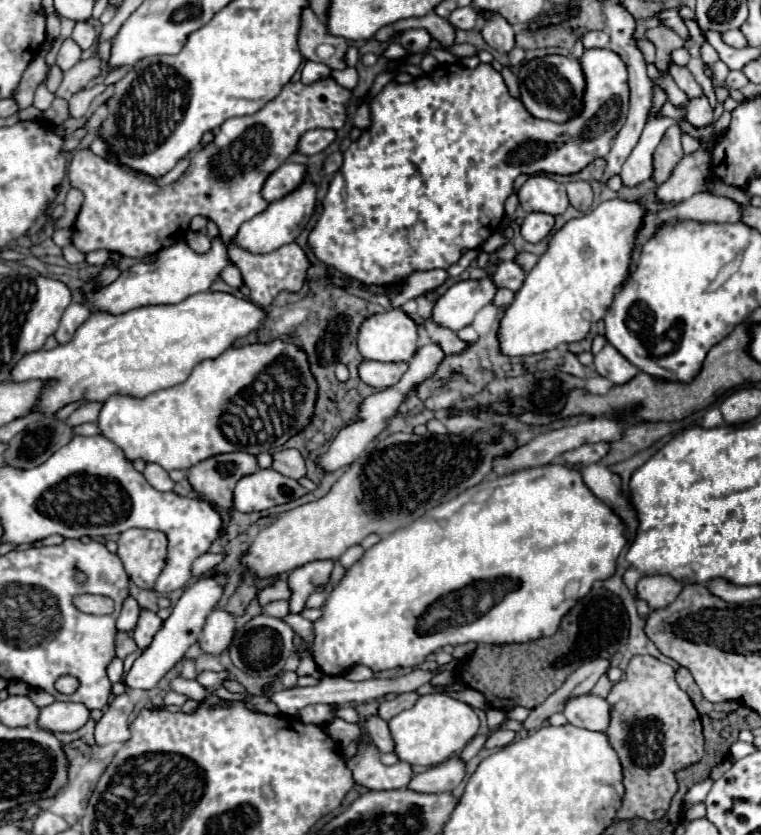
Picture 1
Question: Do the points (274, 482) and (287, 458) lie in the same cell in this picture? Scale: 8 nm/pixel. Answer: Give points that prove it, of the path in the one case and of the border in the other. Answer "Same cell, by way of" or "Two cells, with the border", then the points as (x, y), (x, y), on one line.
Two cells, with the border (271, 468), (274, 469), (274, 471), (278, 471), (278, 473), (285, 475), (286, 477), (290, 477), (290, 479), (299, 480)

